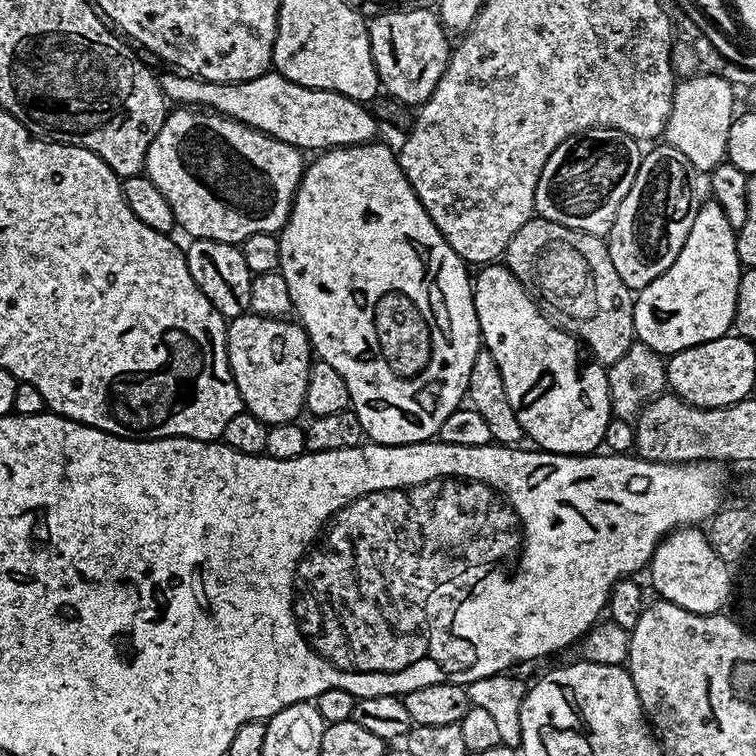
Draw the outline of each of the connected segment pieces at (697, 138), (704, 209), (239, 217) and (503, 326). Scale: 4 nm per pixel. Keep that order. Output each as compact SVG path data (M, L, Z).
M690 76L681 79L672 95L672 109L663 139L690 161L697 173L711 173L719 164L725 163L728 151L728 133L724 120L724 100L734 93L733 85L717 76Z
M714 202L701 203L696 210L694 226L686 234L686 242L674 258L670 270L658 274L654 282L639 289L634 296L634 330L639 343L650 346L650 350L661 354L681 352L690 346L710 342L719 336L729 335L736 318L736 299L742 265L736 253L737 229L730 226L730 218Z
M180 106L164 117L162 130L150 142L144 172L162 190L170 210L174 210L177 225L197 240L217 240L239 245L250 234L279 233L292 209L292 199L304 177L306 160L301 149L278 138L268 136L257 128L246 126L229 116L213 114L195 106Z
M493 262L477 272L480 273L475 273L472 297L480 323L480 338L494 362L498 362L498 370L502 370L502 382L506 382L506 398L510 398L510 406L525 437L529 441L532 439L537 449L561 452L566 457L595 453L603 445L606 426L613 419L605 365L591 362L580 372L580 360L576 357L576 337L545 315L541 305L503 263Z

